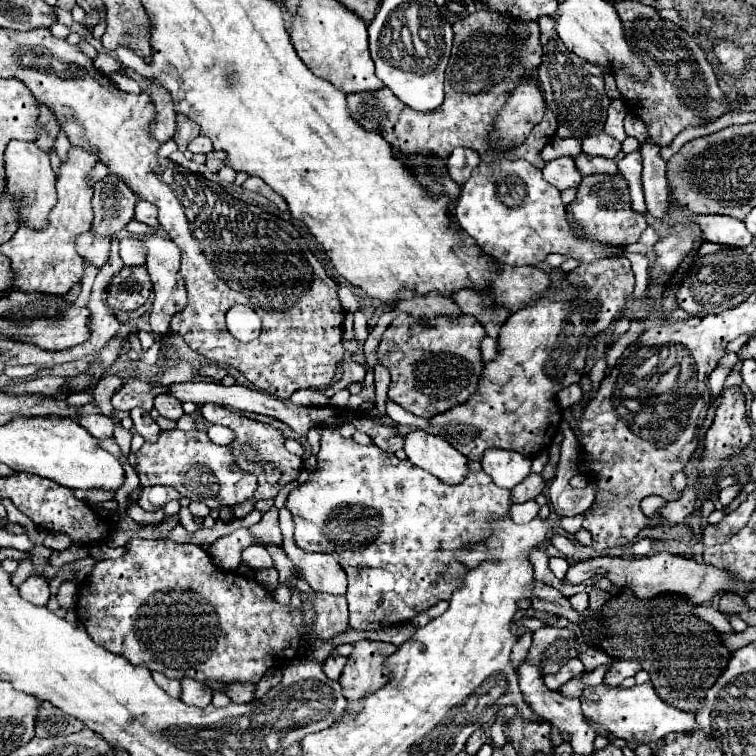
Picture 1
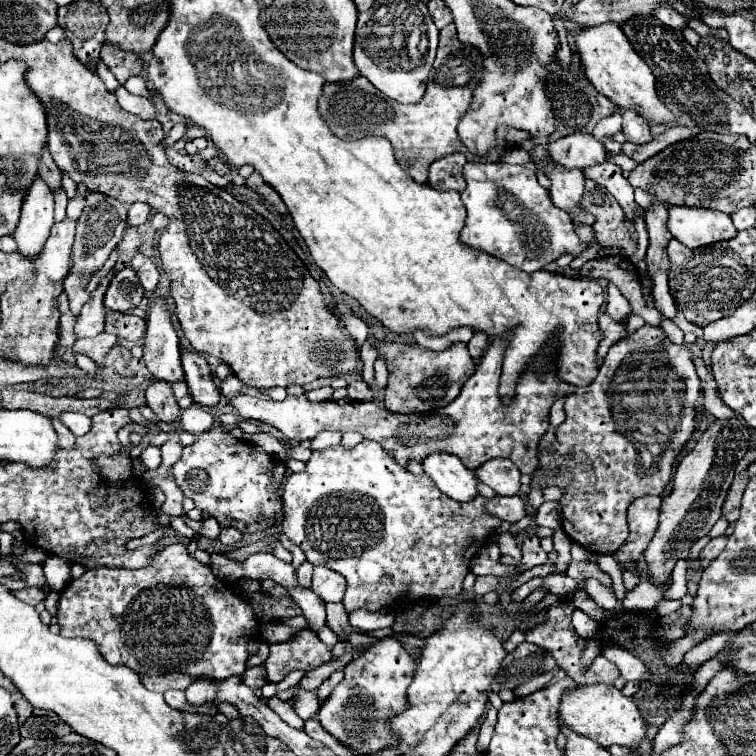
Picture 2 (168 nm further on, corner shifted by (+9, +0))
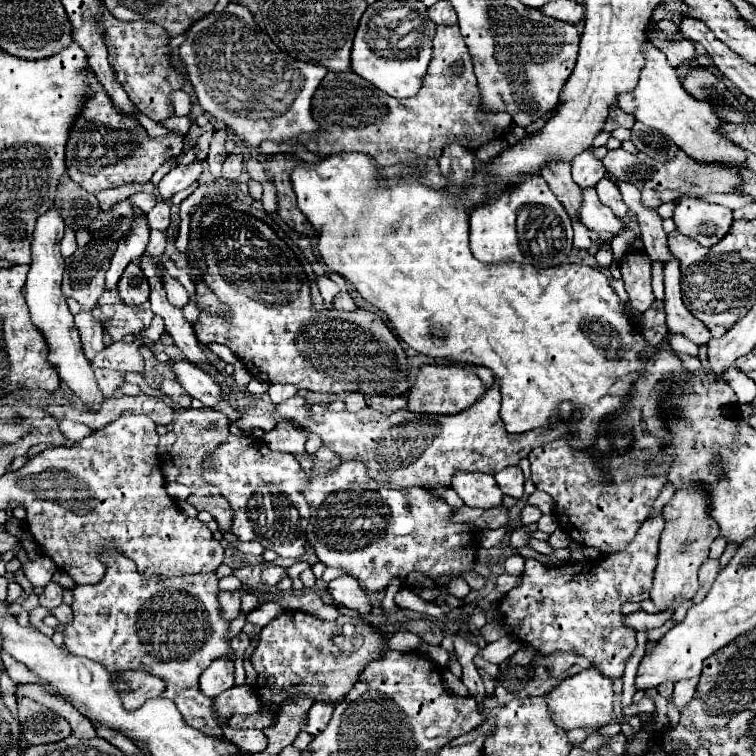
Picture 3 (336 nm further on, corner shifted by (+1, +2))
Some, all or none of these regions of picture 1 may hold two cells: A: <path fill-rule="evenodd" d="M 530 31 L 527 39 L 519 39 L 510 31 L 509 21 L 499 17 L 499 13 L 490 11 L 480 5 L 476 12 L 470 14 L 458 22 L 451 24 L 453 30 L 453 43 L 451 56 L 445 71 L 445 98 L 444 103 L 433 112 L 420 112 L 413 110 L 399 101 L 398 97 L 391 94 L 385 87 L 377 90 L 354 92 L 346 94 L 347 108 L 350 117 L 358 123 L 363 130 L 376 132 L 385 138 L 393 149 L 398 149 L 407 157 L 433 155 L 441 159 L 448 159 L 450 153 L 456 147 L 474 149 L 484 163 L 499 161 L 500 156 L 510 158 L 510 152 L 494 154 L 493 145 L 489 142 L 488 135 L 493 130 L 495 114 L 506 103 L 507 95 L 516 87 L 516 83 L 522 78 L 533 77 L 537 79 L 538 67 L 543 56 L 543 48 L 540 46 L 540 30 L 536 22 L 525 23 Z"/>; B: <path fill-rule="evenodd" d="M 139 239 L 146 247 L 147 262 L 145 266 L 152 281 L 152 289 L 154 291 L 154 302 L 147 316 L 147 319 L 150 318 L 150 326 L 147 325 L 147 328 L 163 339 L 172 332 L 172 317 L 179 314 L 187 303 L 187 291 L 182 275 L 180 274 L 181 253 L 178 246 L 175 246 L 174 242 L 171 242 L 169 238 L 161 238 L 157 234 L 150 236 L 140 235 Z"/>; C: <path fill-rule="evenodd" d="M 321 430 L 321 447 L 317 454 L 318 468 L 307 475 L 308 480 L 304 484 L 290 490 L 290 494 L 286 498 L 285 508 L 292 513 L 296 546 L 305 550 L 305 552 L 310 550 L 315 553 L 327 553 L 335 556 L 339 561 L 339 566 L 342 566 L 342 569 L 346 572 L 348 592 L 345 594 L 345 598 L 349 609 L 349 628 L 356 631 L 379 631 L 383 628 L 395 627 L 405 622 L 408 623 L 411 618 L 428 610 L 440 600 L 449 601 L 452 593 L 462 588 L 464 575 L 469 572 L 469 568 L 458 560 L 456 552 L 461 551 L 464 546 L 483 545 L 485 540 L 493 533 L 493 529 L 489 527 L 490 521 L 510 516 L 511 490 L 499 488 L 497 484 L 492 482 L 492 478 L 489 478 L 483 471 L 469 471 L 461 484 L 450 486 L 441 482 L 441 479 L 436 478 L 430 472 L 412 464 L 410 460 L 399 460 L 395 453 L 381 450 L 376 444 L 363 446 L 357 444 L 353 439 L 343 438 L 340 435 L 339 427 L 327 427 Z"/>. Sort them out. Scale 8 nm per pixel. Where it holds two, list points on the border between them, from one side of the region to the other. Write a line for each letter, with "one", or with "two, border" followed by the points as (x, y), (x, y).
A: one
B: one
C: one

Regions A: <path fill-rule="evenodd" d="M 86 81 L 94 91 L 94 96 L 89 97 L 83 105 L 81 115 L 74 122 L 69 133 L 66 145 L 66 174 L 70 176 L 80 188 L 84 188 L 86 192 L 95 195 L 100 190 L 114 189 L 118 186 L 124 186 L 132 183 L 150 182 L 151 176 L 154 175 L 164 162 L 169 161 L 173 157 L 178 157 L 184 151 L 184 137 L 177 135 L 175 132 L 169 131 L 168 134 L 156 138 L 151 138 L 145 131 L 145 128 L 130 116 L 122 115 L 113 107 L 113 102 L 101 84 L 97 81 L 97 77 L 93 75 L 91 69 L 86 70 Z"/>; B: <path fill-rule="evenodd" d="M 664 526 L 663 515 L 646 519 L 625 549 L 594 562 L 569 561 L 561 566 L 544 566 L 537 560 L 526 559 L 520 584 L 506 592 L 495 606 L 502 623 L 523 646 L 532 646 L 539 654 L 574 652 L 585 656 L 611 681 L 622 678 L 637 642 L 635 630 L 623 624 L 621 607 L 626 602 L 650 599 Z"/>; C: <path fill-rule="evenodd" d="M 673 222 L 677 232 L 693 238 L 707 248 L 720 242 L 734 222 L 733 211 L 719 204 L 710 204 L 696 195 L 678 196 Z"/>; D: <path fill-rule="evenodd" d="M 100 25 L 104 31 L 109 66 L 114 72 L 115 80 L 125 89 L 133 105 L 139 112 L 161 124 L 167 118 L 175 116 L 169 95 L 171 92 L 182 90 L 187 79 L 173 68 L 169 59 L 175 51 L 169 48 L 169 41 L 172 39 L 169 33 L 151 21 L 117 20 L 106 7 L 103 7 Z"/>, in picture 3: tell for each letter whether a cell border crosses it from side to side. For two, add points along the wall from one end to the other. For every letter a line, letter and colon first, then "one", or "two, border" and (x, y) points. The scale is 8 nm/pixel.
A: one
B: one
C: one
D: one

